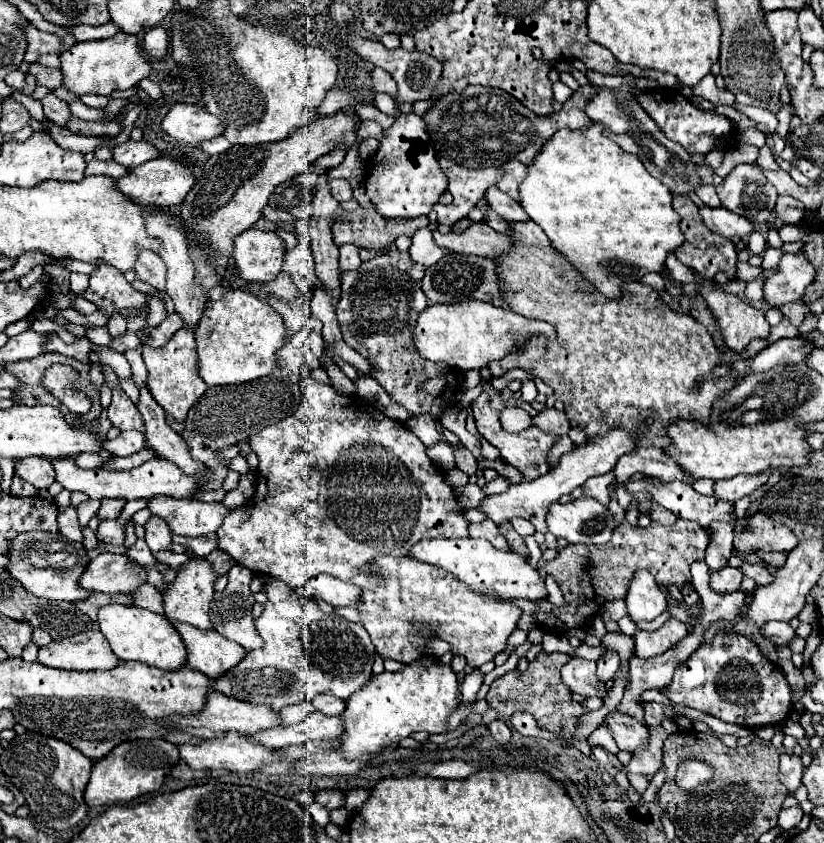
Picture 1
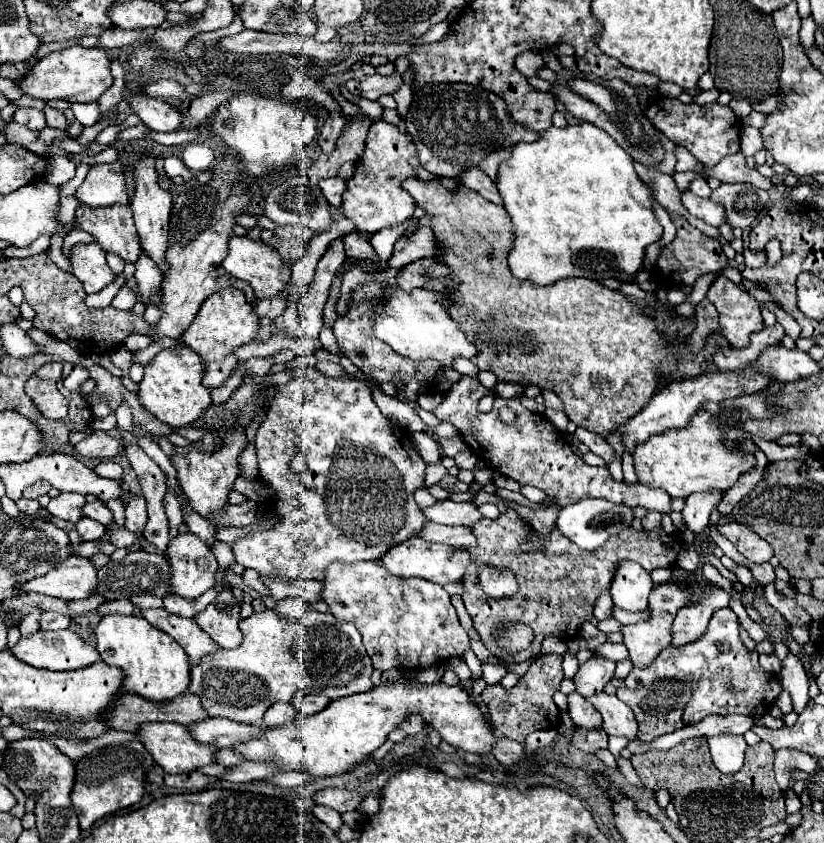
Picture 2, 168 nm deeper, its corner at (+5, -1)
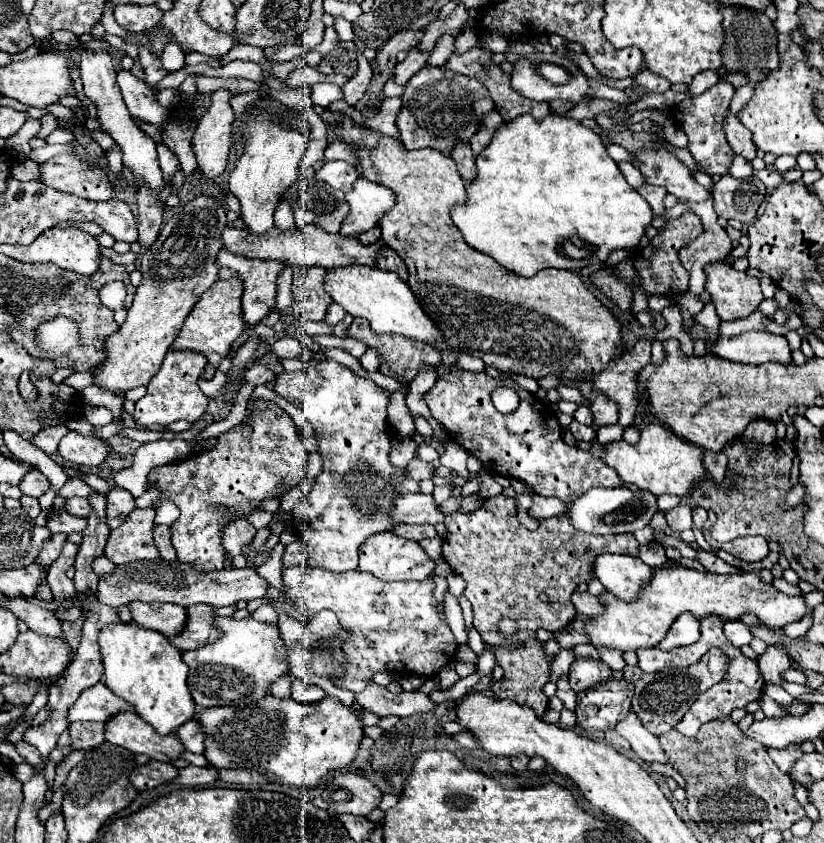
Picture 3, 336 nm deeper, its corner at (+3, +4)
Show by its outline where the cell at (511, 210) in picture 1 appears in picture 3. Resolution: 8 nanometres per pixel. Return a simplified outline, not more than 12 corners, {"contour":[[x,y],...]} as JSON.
{"contour":[[459,141],[451,157],[465,181],[475,181],[475,155]]}

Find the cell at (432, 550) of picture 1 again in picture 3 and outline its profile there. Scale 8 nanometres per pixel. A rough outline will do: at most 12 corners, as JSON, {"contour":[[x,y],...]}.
{"contour":[[391,531],[361,545],[357,569],[383,581],[423,581],[435,561]]}

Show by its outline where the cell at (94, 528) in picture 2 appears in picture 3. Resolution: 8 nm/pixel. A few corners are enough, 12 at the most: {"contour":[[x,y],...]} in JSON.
{"contour":[[55,513],[51,533],[83,533],[87,517]]}

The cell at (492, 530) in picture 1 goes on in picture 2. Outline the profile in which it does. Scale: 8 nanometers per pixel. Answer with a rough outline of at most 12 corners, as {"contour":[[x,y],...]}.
{"contour":[[425,524],[417,538],[473,546],[469,526]]}

